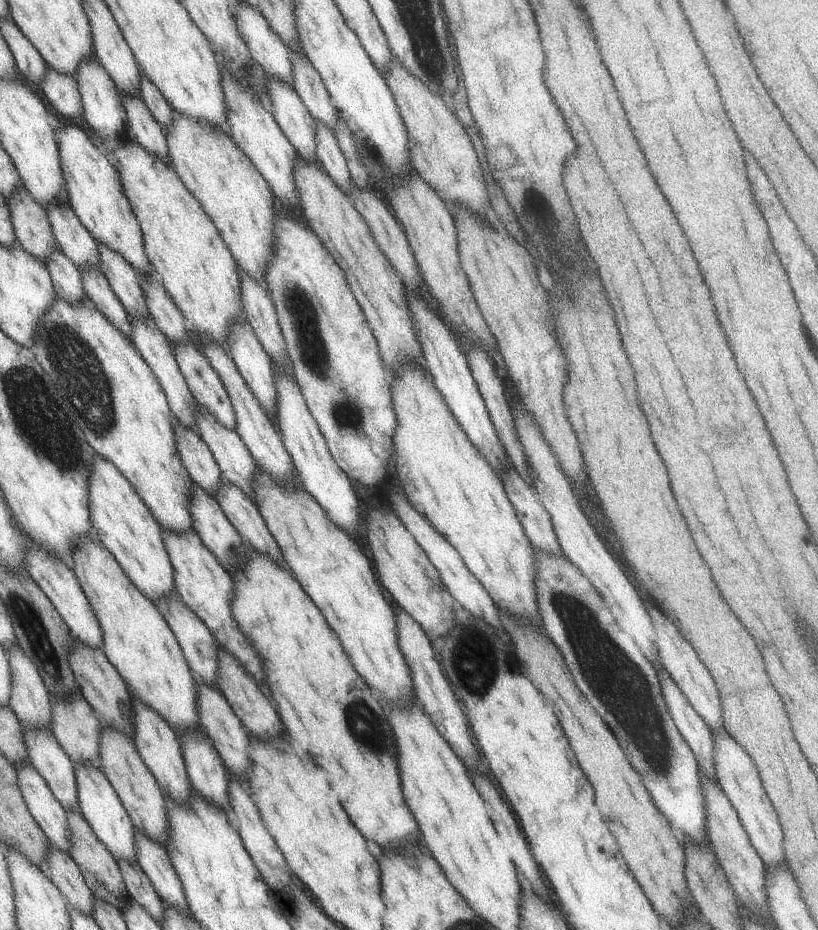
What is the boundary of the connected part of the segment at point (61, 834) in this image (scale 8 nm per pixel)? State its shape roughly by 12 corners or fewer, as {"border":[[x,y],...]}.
{"border":[[30,763],[16,770],[32,818],[68,852],[65,808]]}

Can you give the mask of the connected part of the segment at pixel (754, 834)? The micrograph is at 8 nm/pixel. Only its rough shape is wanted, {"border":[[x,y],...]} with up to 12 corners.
{"border":[[712,732],[717,784],[766,866],[783,832],[750,755]]}

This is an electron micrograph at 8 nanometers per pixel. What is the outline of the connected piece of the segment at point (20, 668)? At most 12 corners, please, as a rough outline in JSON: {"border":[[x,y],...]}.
{"border":[[18,643],[6,647],[9,707],[25,727],[50,729],[52,696]]}

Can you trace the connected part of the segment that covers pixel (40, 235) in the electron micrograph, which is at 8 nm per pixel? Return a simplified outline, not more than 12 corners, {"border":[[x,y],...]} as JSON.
{"border":[[23,187],[8,206],[16,242],[42,259],[58,247],[46,210]]}

